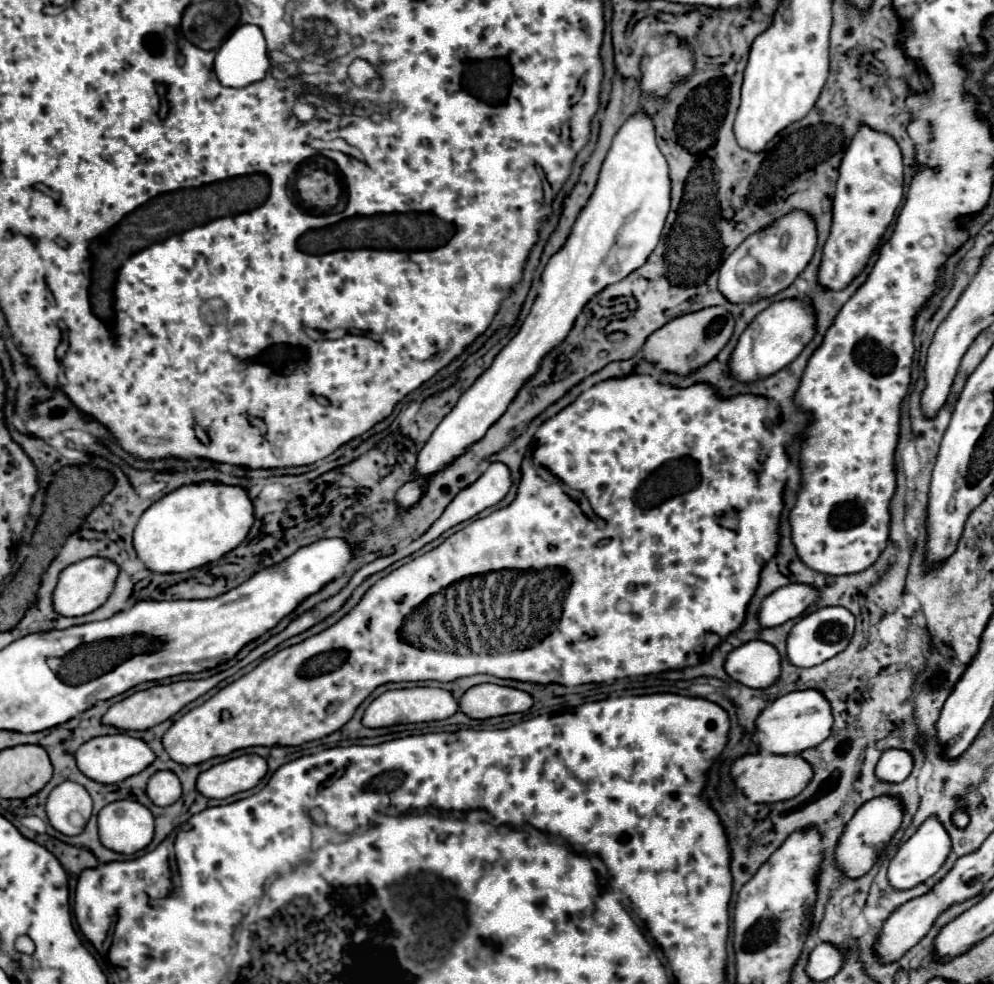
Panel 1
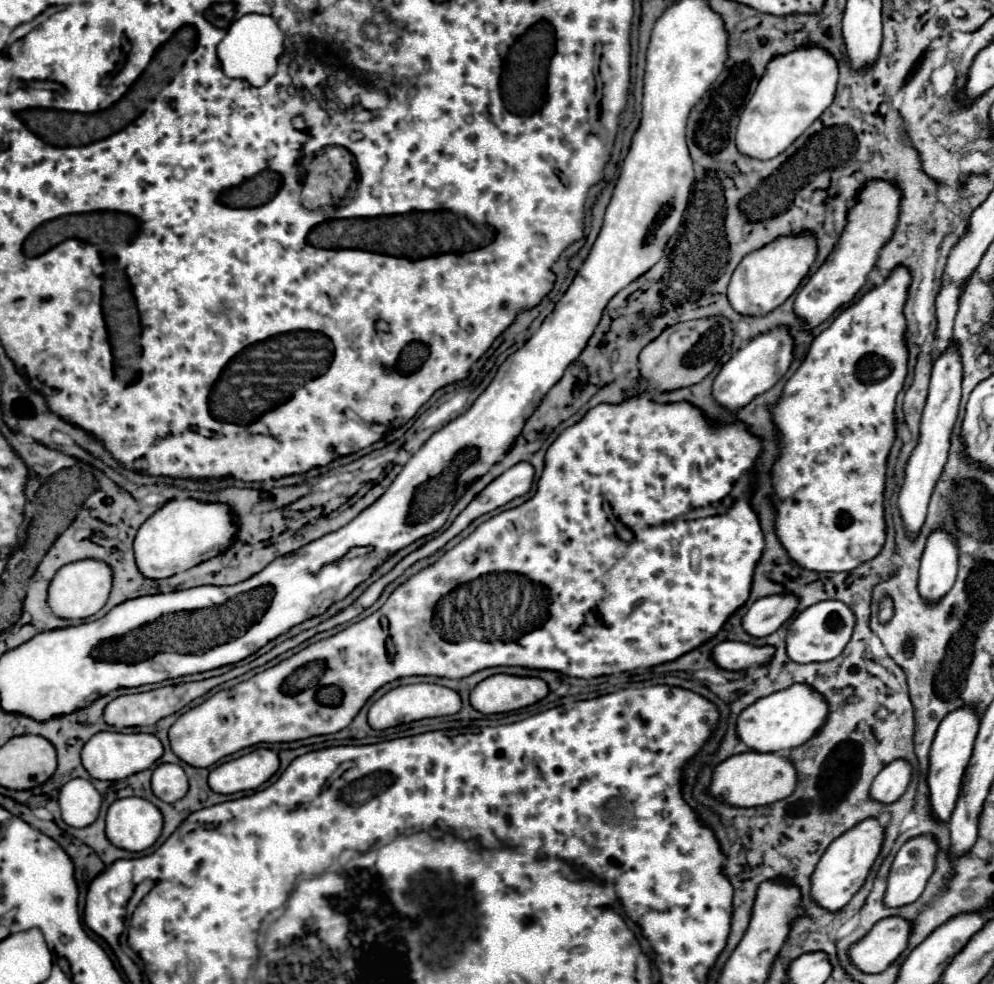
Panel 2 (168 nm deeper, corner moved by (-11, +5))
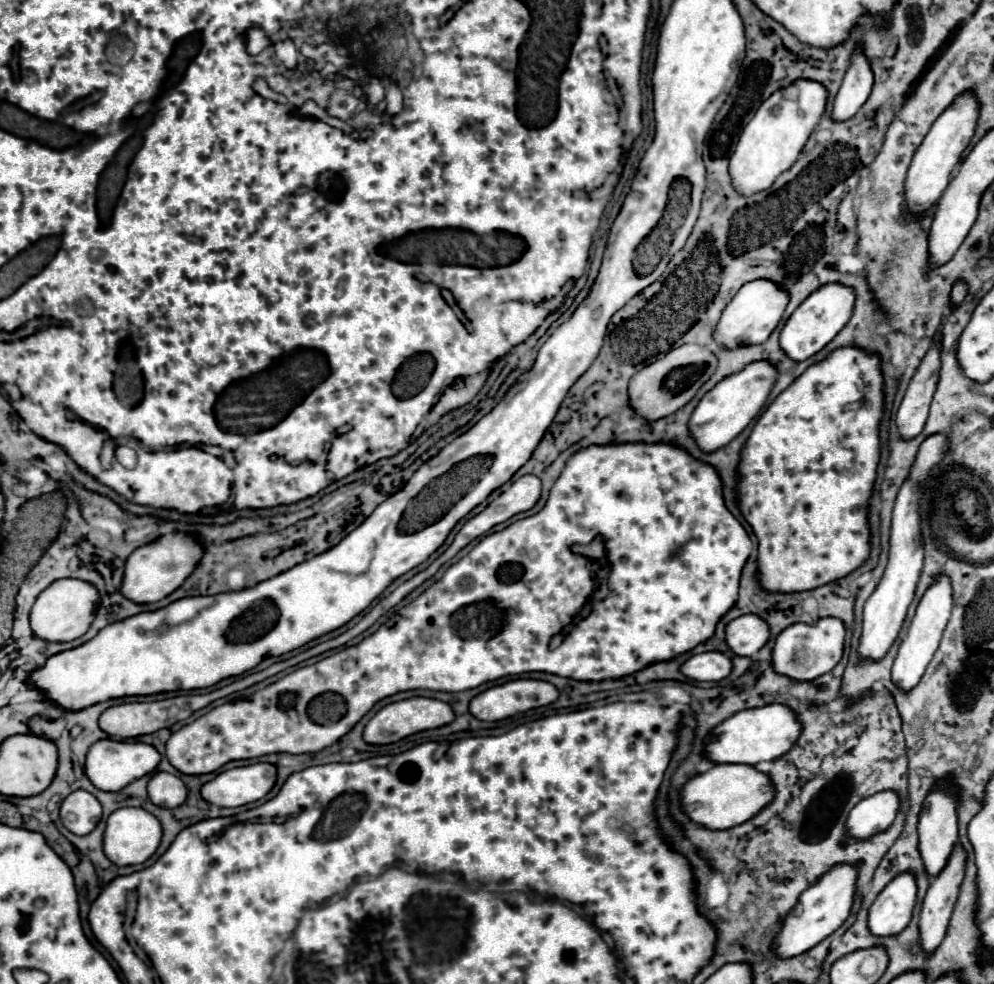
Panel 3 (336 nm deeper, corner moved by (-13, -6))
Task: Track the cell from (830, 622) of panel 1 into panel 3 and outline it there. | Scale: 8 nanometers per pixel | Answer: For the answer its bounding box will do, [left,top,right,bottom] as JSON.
[772,617,846,681]

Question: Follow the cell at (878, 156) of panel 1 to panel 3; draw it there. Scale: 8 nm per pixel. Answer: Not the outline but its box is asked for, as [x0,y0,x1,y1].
[780,283,854,363]

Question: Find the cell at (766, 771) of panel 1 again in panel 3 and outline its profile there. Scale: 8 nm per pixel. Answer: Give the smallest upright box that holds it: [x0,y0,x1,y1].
[680,765,774,831]

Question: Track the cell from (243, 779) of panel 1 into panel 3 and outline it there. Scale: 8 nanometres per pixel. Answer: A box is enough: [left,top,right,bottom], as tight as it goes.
[202,763,276,807]

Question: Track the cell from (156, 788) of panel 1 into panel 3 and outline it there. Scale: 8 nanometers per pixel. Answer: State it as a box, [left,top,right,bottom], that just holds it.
[148,771,188,809]

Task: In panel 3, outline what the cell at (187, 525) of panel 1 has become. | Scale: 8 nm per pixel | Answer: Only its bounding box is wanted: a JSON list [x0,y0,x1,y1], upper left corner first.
[122,533,202,603]

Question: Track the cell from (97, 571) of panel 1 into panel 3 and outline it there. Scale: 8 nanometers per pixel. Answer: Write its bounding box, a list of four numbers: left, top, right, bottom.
[30,579,100,643]

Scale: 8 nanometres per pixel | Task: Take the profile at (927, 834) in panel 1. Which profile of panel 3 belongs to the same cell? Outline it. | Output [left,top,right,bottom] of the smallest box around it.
[868,873,916,937]

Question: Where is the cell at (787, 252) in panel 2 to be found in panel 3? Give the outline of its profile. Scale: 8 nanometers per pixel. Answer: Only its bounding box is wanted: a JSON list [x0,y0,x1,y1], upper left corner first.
[714,279,788,349]

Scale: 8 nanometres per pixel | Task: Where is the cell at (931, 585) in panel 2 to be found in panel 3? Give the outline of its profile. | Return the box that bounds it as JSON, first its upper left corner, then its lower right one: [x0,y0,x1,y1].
[892,577,952,691]

